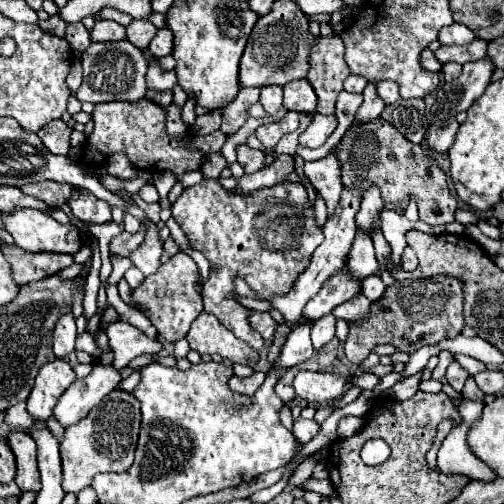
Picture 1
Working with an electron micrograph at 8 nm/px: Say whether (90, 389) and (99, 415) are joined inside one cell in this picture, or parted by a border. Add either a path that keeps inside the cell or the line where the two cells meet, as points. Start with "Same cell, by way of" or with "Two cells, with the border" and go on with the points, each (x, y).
Two cells, with the border (65, 427), (77, 424), (84, 416), (90, 413), (94, 406), (97, 406), (112, 390), (118, 387)

